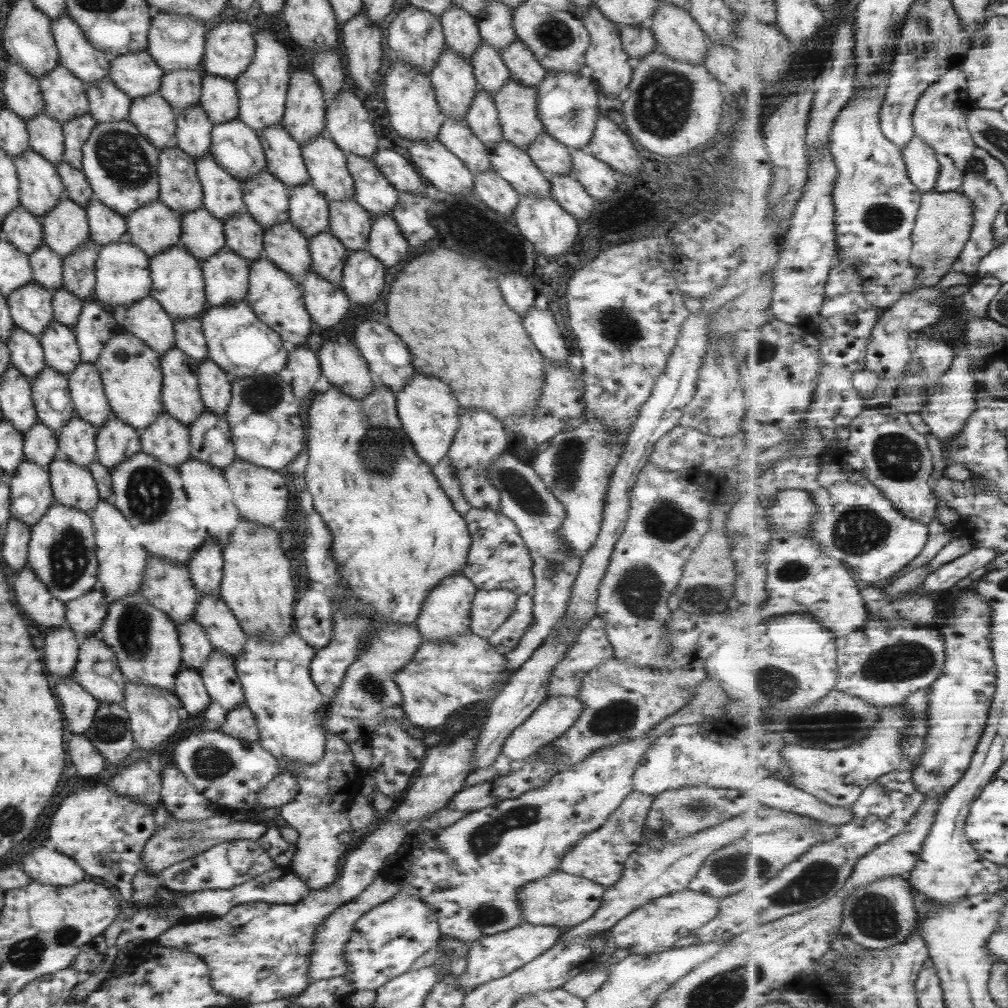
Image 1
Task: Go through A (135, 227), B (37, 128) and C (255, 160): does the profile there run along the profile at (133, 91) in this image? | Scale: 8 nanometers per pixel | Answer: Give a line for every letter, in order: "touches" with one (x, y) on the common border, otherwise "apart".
A: apart
B: apart
C: apart

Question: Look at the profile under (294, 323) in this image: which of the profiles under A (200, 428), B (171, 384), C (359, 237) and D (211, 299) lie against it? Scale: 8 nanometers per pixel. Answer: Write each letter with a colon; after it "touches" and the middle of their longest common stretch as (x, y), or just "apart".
A: apart
B: apart
C: apart
D: touches (247, 280)

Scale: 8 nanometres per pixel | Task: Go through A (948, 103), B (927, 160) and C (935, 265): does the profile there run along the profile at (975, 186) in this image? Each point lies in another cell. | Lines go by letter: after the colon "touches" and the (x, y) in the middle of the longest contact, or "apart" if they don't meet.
A: touches (963, 178)
B: apart
C: touches (972, 223)

